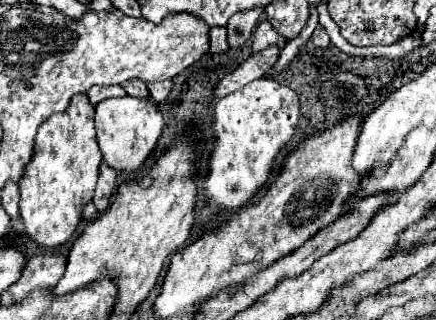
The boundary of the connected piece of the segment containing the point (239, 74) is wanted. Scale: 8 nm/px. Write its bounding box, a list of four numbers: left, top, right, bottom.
[215,45,281,101]

